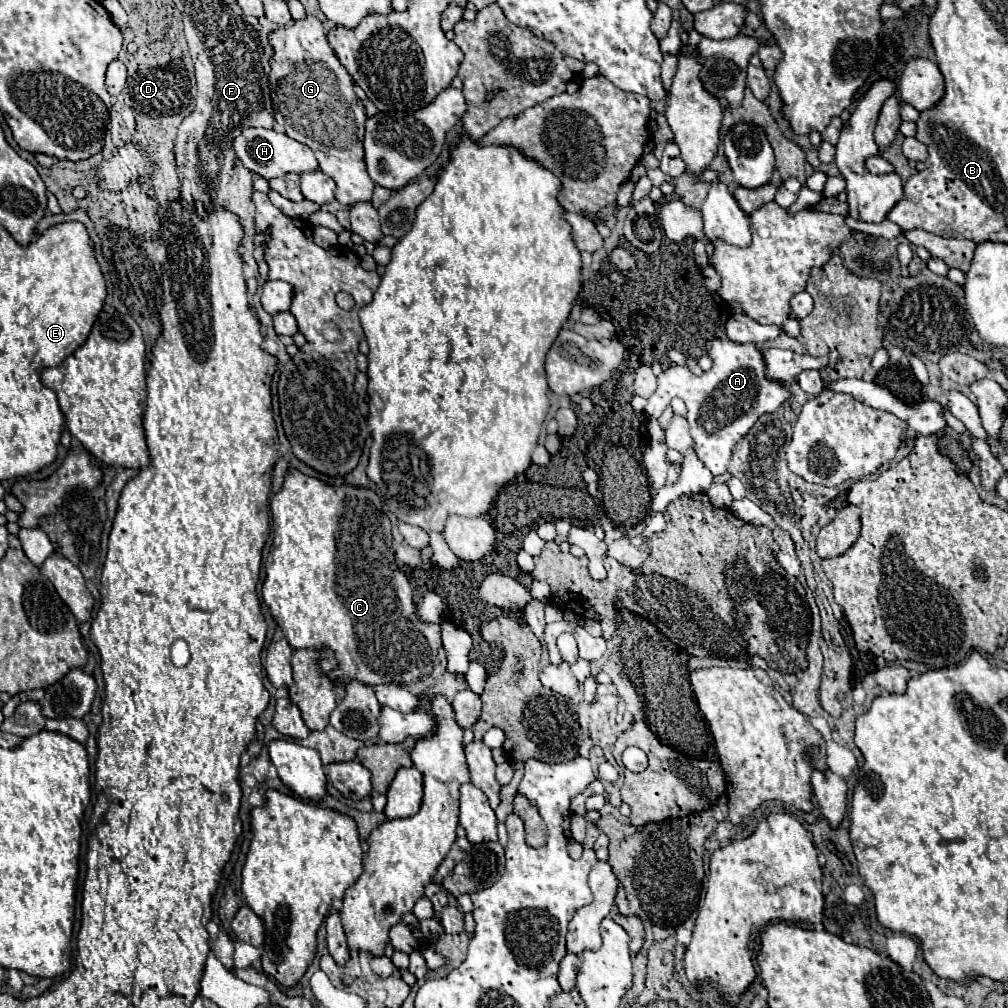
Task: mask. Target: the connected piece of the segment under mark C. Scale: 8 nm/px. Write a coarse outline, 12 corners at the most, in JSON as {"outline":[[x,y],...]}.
{"outline":[[289,468],[261,594],[339,684],[413,684],[421,622],[375,490]]}

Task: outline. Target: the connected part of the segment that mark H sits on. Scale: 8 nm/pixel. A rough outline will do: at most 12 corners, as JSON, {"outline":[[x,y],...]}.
{"outline":[[245,128],[233,150],[265,180],[317,170],[311,148],[283,132]]}

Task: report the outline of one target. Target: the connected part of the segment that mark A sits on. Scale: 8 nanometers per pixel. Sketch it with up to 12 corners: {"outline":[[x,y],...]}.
{"outline":[[711,340],[709,372],[671,366],[693,450],[717,476],[733,446],[789,398],[755,344]]}

